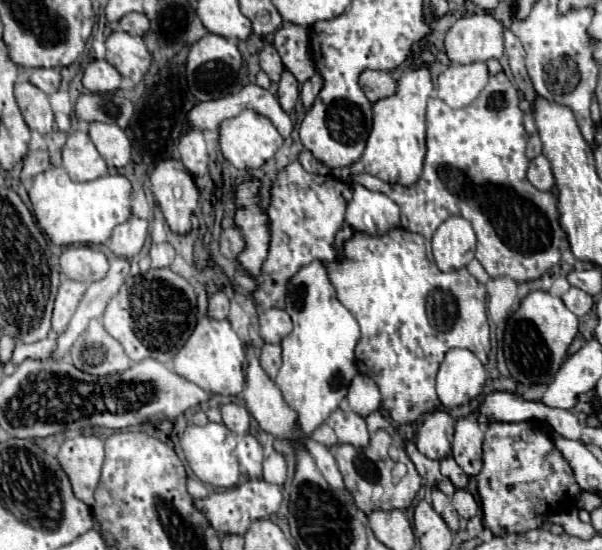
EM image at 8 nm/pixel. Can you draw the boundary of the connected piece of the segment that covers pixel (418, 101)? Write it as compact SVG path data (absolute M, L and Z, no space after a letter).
M421 64L415 70L405 70L401 78L397 80L395 94L377 100L373 104L373 128L367 138L367 146L363 156L337 172L331 170L331 174L343 182L351 182L355 174L367 172L371 176L377 176L387 182L399 182L399 184L413 184L423 170L423 158L425 158L425 104L433 96L433 82L431 82L431 70L427 64Z

